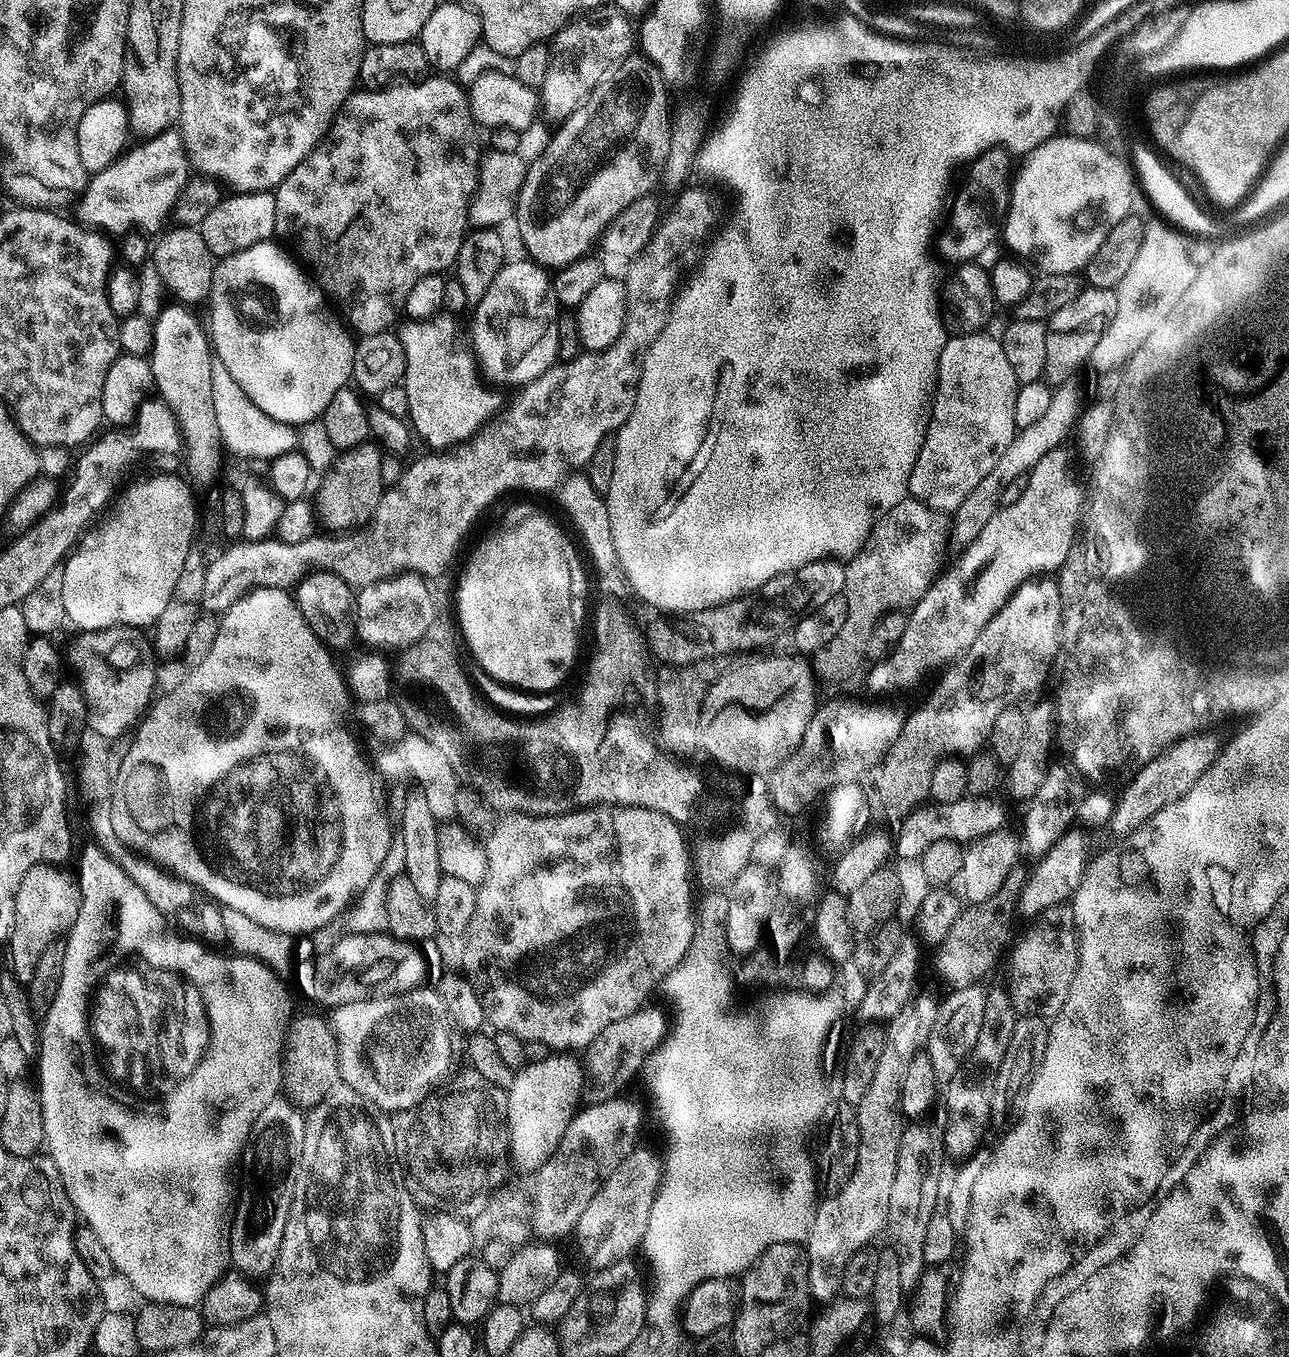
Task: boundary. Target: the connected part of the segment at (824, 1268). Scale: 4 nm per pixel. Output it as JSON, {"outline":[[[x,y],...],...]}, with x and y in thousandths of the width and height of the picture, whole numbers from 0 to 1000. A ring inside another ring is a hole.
{"outline":[[[711,732],[700,741],[696,749],[688,752],[686,758],[687,771],[684,771],[684,780],[675,797],[675,803],[672,803],[672,809],[663,814],[667,841],[663,865],[659,865],[656,874],[653,874],[649,881],[642,882],[634,889],[633,897],[627,908],[627,953],[631,959],[645,959],[649,957],[652,954],[656,930],[659,930],[666,921],[674,919],[676,913],[689,904],[690,876],[694,871],[694,862],[697,859],[697,842],[703,831],[703,823],[698,819],[700,794],[703,794],[703,789],[709,777],[720,769],[727,742],[726,735]]]}

